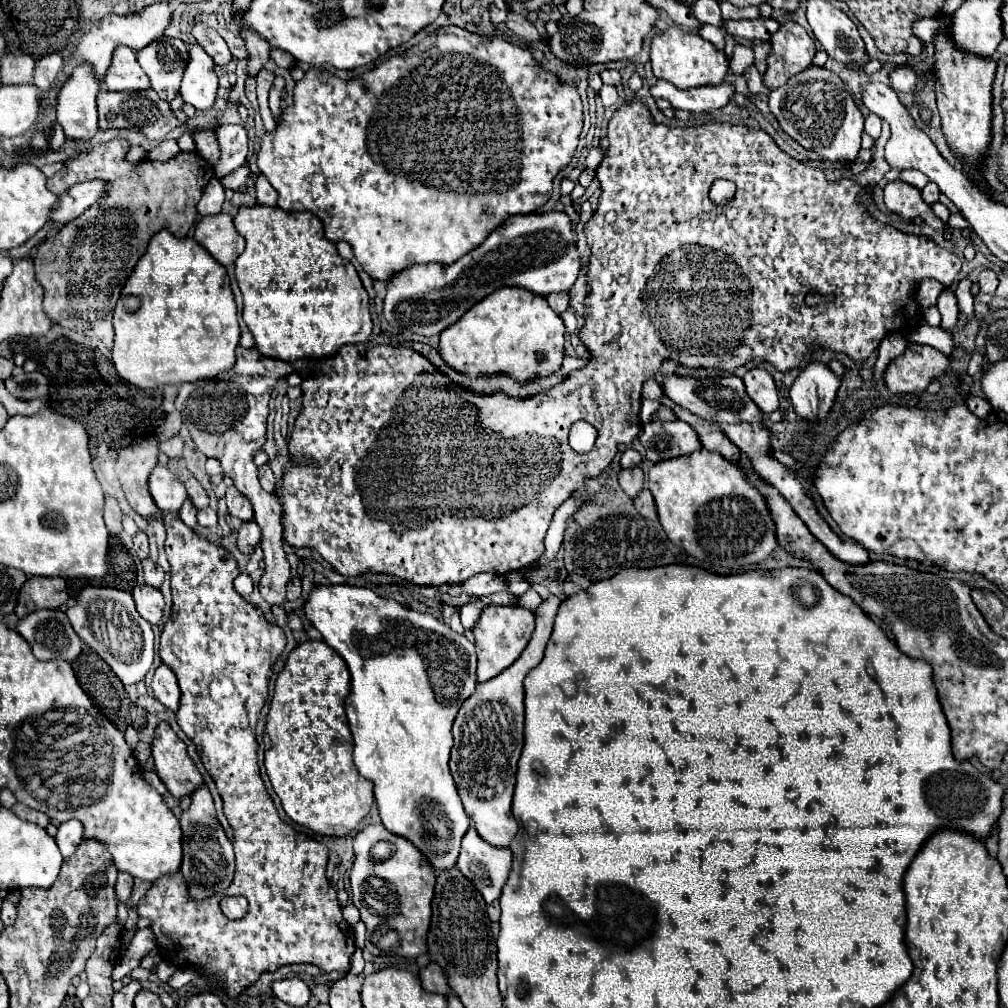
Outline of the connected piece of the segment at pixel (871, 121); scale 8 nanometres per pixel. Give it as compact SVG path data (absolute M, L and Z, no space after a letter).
M868 113L864 129L866 129L866 133L868 133L872 139L878 139L878 137L880 137L880 117L874 115L874 113Z

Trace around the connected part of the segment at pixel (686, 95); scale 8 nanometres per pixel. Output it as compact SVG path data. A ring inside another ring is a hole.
M658 81L656 85L650 87L652 97L662 97L668 99L674 109L684 109L690 113L708 113L714 109L724 107L732 93L734 87L728 83L722 83L720 87L696 87L696 89L676 89L668 81Z

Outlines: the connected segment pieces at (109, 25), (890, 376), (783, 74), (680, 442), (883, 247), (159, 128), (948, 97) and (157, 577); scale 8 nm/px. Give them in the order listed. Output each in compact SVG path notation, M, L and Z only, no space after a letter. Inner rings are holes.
M154 3L154 5L150 5L144 11L134 13L134 15L122 15L122 17L120 15L108 15L108 17L104 17L98 25L94 25L88 33L84 33L80 37L80 41L72 49L72 55L64 61L62 75L50 85L48 91L42 93L42 97L40 97L40 113L46 113L50 107L56 105L60 87L66 83L66 79L72 75L72 71L78 65L82 65L82 63L92 65L96 79L102 81L108 67L110 67L110 63L112 63L112 55L114 55L118 45L126 45L130 49L142 49L144 45L150 45L156 37L160 37L164 33L164 29L168 27L168 23L170 23L170 7L168 7L168 3Z
M916 343L916 351L906 349L906 353L902 357L898 357L896 361L892 361L888 365L888 369L884 373L884 381L892 393L922 393L928 389L928 385L932 381L938 381L946 373L948 367L950 367L950 357L942 355L938 349L934 349L930 345Z
M782 23L782 27L772 35L770 43L772 51L768 55L768 71L764 75L764 85L768 89L786 85L792 75L812 65L816 45L798 23Z
M652 421L644 425L644 435L640 443L646 449L646 459L660 463L664 459L690 455L702 449L696 431L684 421Z
M638 97L626 101L618 107L608 123L608 147L604 151L604 159L596 169L596 177L600 181L600 201L598 209L592 213L588 223L584 225L586 243L590 247L588 259L588 287L590 293L586 295L586 313L584 313L584 327L580 331L582 345L592 353L590 363L584 369L572 371L562 383L552 387L548 393L536 393L526 399L510 397L504 391L498 393L476 393L466 387L454 385L440 387L440 389L414 389L414 375L420 371L428 371L428 359L416 353L412 347L392 347L392 345L374 345L368 349L366 357L360 357L354 345L344 345L336 355L324 361L312 361L310 369L312 375L302 377L302 411L296 419L292 439L288 443L290 451L290 465L284 467L282 483L276 489L278 503L282 505L282 527L284 539L292 547L310 547L316 549L338 573L346 577L358 577L368 571L372 573L386 573L398 579L406 579L414 585L444 585L444 583L464 583L468 577L488 571L492 575L506 575L510 571L520 571L530 567L538 561L544 553L544 535L550 525L554 511L576 491L586 487L588 479L598 477L604 469L612 463L618 453L618 445L632 445L638 435L642 433L640 425L640 393L642 383L654 377L660 371L660 361L676 361L688 369L704 367L704 369L720 369L732 373L736 367L742 367L750 361L766 361L774 365L778 371L786 373L796 367L808 357L812 357L818 349L830 349L834 353L844 353L852 361L860 363L866 361L880 341L888 333L904 335L906 329L912 333L916 327L922 325L922 307L916 305L916 289L922 279L936 279L940 283L952 283L956 277L956 253L948 249L940 249L934 239L924 235L906 235L890 225L880 223L874 219L860 203L862 195L866 199L874 197L874 189L860 185L854 179L842 177L836 181L826 181L824 173L816 167L802 165L800 161L786 155L772 137L762 129L748 129L740 125L702 125L702 127L666 127L658 125L650 113L650 109ZM714 179L732 179L738 185L736 197L726 205L714 205L708 199L708 189ZM574 421L588 421L598 429L596 447L580 455L568 445L568 431ZM306 459L310 465L302 467L296 461ZM326 477L332 477L336 489L326 489Z
M100 91L98 93L98 117L100 117L100 129L132 129L146 135L150 141L162 141L176 125L176 117L170 111L170 103L164 103L156 91L132 91L132 93L110 93Z
M942 15L942 31L936 35L936 97L938 111L942 117L942 133L946 137L948 147L960 157L964 163L966 175L982 189L988 189L988 181L984 179L984 159L992 141L992 83L996 75L994 59L976 59L976 55L964 55L964 51L956 51L948 39L944 39L944 31L948 31L948 17Z
M144 559L142 567L144 567L144 583L160 589L162 581L164 581L164 569L160 565L156 565L152 559Z

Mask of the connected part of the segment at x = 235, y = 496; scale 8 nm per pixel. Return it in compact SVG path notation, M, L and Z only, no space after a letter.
M228 487L224 499L226 499L226 505L228 505L230 515L234 515L234 517L238 517L242 521L252 521L254 519L252 507L250 507L248 499L236 487Z

